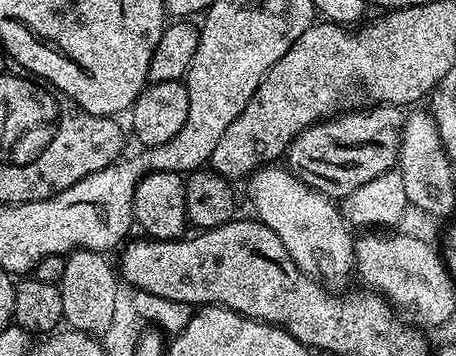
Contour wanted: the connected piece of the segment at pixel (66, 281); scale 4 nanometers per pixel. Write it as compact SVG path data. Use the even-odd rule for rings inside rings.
M75 250L65 258L59 283L63 296L63 322L66 327L94 336L104 336L114 319L115 292L119 276L115 266L100 250Z

